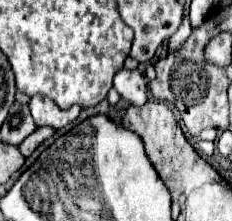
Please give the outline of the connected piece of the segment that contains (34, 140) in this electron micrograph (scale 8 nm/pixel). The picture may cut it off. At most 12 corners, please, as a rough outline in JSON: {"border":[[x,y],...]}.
{"border":[[48,126],[36,128],[18,148],[30,156],[54,134]]}

